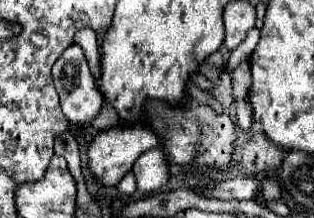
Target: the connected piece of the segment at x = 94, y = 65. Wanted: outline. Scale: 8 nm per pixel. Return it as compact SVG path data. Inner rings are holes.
M89 28L78 31L75 35L75 42L78 43L85 54L89 68L97 83L100 82L100 54L97 42L97 34Z

